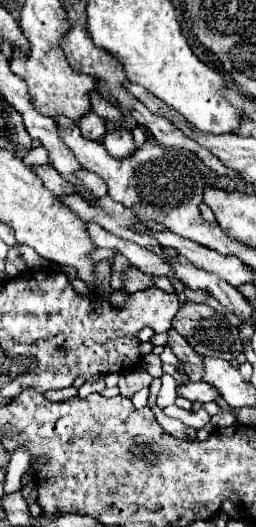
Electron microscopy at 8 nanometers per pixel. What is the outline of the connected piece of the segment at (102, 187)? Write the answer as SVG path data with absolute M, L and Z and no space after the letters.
M79 170L79 180L95 194L95 198L103 198L107 194L107 184L103 178L99 178L95 172L89 170Z

